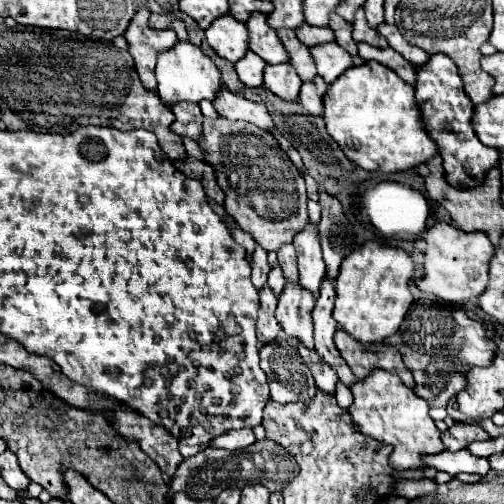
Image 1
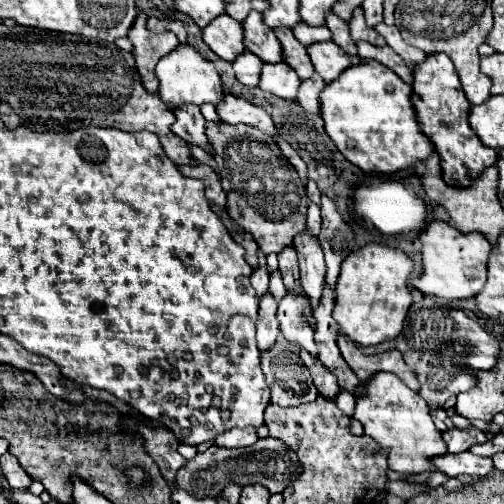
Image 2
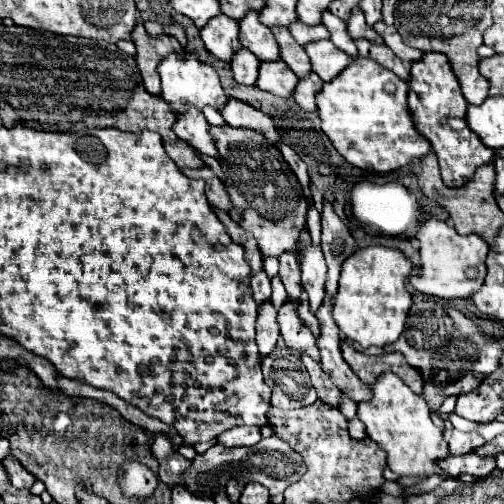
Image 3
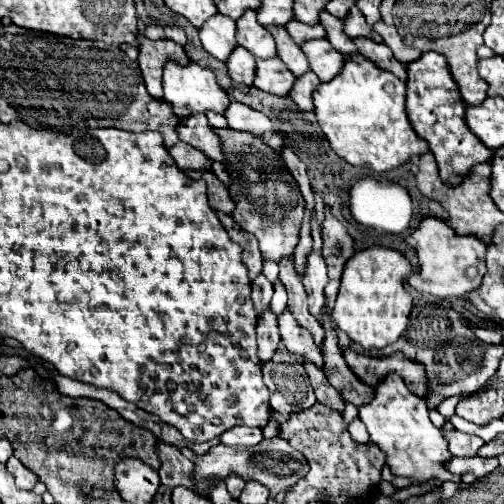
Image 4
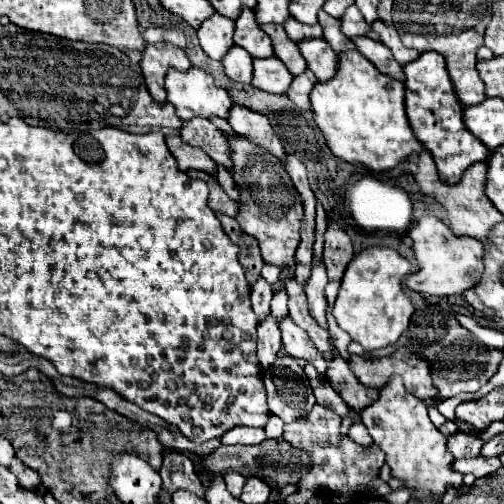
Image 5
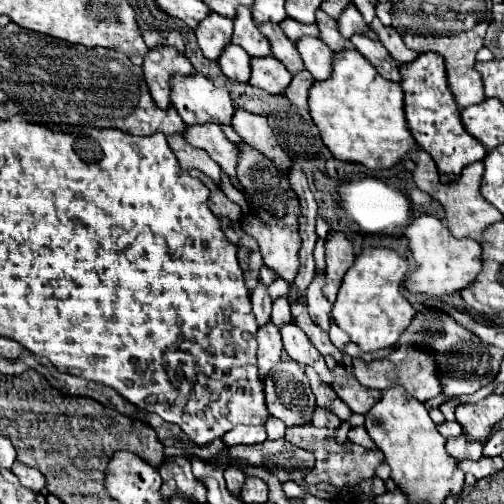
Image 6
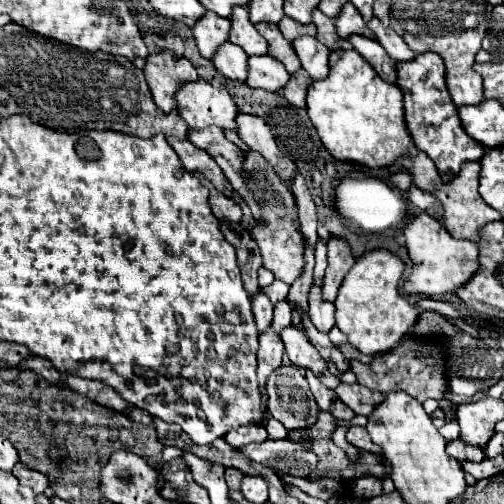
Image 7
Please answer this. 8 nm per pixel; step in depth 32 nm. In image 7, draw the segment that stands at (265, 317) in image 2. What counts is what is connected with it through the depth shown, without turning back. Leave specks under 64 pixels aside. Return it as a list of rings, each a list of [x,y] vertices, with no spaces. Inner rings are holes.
[[[266,328],[266,332],[262,332],[258,336],[260,348],[258,348],[258,384],[262,390],[262,398],[266,398],[266,380],[272,374],[272,370],[276,370],[282,362],[282,354],[284,354],[284,344],[280,334],[274,332],[274,328]]]

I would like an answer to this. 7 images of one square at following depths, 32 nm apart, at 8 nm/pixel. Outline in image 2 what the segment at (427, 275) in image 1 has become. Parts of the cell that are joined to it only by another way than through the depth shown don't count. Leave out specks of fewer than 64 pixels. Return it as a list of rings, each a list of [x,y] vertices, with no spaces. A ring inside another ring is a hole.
[[[434,220],[422,234],[420,240],[424,244],[422,248],[422,266],[424,274],[418,278],[418,282],[412,280],[414,288],[418,288],[422,294],[434,294],[444,300],[464,300],[474,298],[480,288],[486,284],[486,270],[488,270],[488,256],[492,252],[492,244],[480,232],[462,234],[454,226],[446,222]]]

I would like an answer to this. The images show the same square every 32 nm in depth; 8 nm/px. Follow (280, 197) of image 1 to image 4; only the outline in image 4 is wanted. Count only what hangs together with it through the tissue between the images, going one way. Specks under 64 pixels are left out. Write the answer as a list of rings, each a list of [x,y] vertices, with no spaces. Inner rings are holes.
[[[214,128],[214,132],[220,136],[226,158],[224,168],[230,174],[230,196],[236,204],[232,218],[242,230],[256,236],[264,260],[278,262],[282,256],[292,256],[306,204],[282,156],[252,132],[234,132],[232,128]]]

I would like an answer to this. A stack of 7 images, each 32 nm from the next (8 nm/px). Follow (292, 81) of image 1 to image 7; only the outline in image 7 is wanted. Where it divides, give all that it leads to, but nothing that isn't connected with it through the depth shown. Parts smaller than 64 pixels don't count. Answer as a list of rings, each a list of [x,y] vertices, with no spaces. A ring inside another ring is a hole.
[[[250,56],[248,60],[248,80],[246,84],[252,88],[262,88],[268,92],[280,92],[288,82],[286,68],[272,60],[272,56]]]

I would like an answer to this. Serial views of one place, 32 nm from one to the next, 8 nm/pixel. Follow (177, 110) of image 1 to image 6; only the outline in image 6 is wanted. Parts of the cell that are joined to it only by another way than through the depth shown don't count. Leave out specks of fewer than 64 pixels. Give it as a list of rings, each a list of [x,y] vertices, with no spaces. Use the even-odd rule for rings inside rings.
[[[192,124],[192,128],[186,126],[184,138],[188,140],[188,144],[206,150],[210,158],[218,162],[218,166],[232,178],[234,186],[242,190],[236,178],[236,170],[234,170],[236,168],[236,146],[230,144],[230,140],[224,136],[218,124]]]

